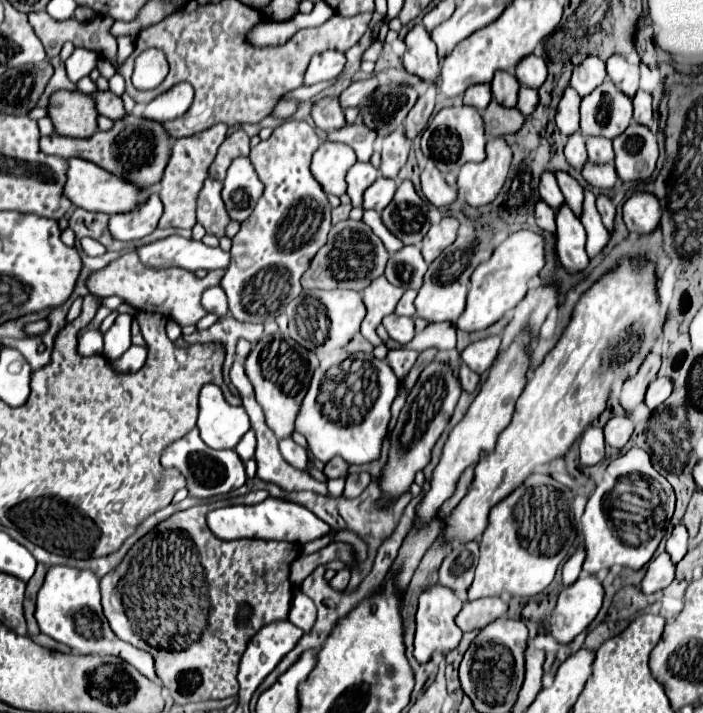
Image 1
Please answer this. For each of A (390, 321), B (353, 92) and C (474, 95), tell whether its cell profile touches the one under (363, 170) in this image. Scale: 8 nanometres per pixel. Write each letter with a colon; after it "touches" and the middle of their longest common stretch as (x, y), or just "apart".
A: apart
B: apart
C: apart

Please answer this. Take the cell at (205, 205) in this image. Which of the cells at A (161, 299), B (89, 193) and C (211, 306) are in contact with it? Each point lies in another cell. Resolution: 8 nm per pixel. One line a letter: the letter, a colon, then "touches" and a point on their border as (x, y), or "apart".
A: apart
B: apart
C: apart

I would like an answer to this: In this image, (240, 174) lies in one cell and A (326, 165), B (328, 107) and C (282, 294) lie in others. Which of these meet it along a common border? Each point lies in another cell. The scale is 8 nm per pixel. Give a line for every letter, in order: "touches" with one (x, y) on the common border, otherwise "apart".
A: apart
B: apart
C: touches (262, 190)

